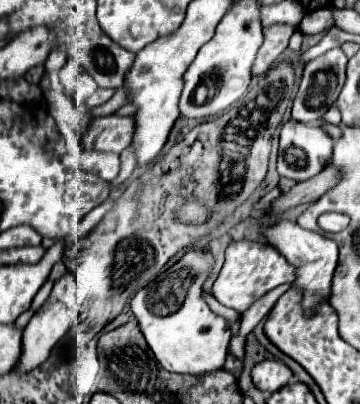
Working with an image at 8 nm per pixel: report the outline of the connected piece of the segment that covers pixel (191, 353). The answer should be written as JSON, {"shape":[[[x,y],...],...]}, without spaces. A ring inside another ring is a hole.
{"shape":[[[189,250],[177,264],[159,274],[131,300],[131,310],[149,348],[153,350],[159,364],[169,372],[203,376],[221,370],[225,364],[231,328],[221,316],[211,312],[207,302],[201,298],[201,288],[211,270],[211,262],[213,258],[209,254]],[[163,310],[171,312],[163,314]]]}

